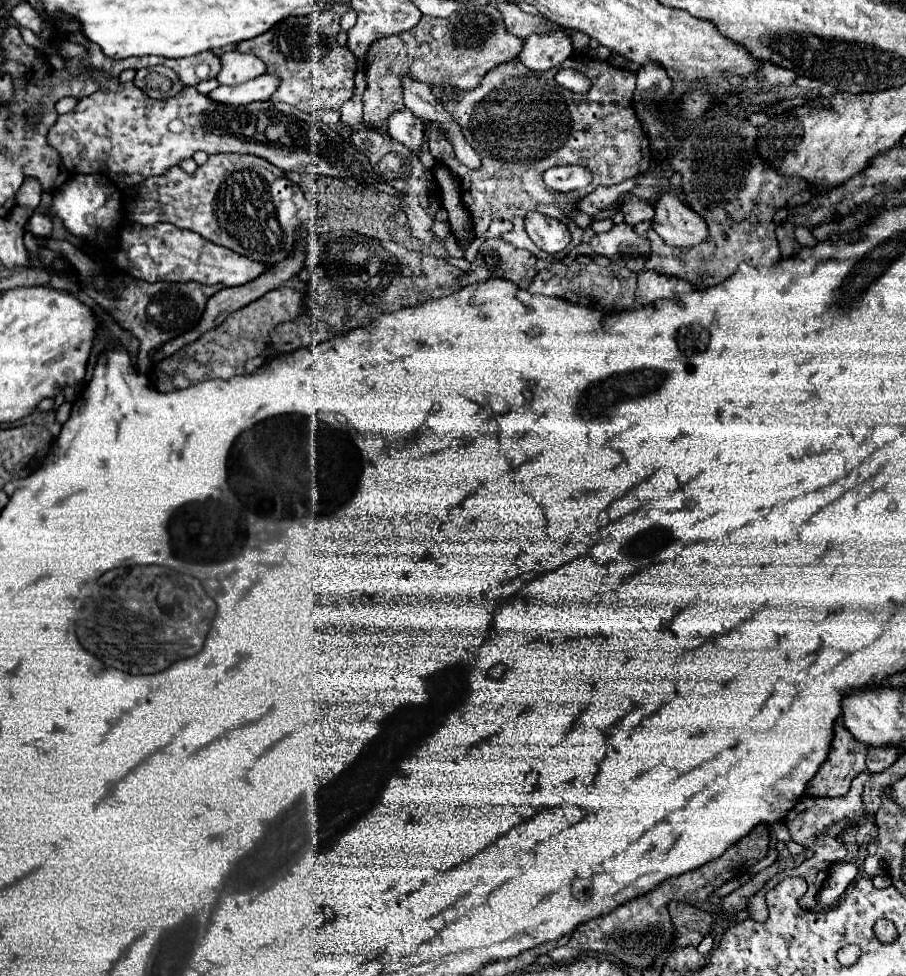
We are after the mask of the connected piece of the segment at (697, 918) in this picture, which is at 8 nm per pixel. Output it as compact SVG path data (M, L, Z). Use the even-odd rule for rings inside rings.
M671 902L669 904L669 914L671 914L671 922L673 922L673 930L675 930L675 942L679 946L697 946L703 936L711 930L715 916L699 910L691 904L683 904L683 902Z

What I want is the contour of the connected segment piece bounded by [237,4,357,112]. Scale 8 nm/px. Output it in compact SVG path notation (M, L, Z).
M335 4L327 10L311 16L289 16L277 22L271 30L243 40L237 44L239 52L255 54L267 66L269 74L279 76L279 88L271 96L271 102L285 102L303 112L315 112L319 108L339 110L343 102L353 96L355 84L355 56L337 44L339 20L349 10L347 4Z

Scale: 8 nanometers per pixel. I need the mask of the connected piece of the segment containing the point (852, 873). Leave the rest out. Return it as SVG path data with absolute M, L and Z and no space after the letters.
M839 862L835 868L831 868L821 892L817 894L817 904L831 906L839 900L839 896L847 890L847 886L855 880L857 866L851 862Z

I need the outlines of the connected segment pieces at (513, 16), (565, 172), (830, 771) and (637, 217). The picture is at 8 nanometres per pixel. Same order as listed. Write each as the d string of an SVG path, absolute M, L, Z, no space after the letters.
M501 2L501 4L497 4L497 8L503 12L503 20L505 20L507 30L521 40L525 40L531 34L547 34L547 32L555 32L561 28L543 16L531 16L531 14L521 12L511 2Z
M557 166L545 172L543 176L547 188L557 192L571 192L585 188L592 182L592 172L580 166Z
M837 720L835 736L829 748L827 760L821 764L815 778L809 782L811 796L845 796L849 792L851 780L865 770L867 746L857 742L851 732Z
M635 196L625 201L625 204L621 206L621 212L625 214L625 220L627 220L629 224L652 219L655 214L651 202L640 200L635 198Z

